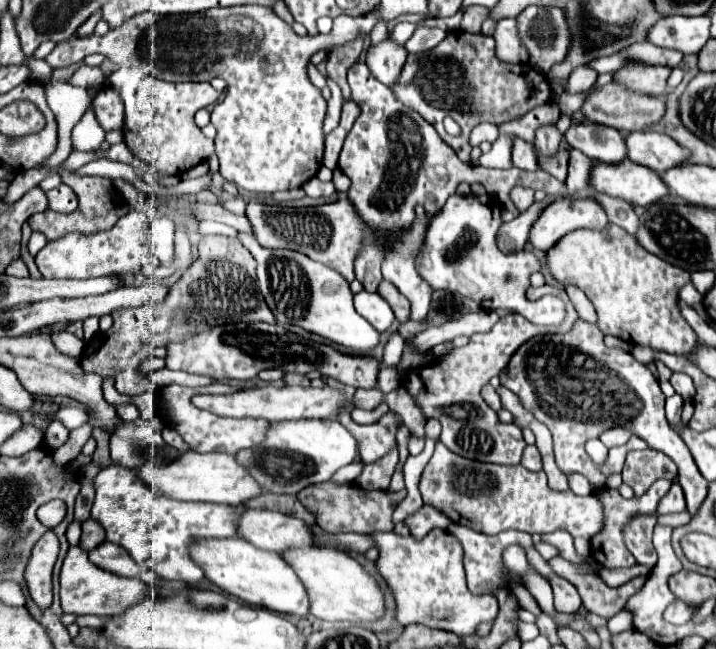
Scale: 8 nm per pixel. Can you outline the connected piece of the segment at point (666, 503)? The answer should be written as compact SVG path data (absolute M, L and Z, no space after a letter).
M673 483L671 489L667 491L667 495L661 497L659 507L657 507L657 515L675 513L675 511L685 511L685 497L683 497L683 489L679 483Z

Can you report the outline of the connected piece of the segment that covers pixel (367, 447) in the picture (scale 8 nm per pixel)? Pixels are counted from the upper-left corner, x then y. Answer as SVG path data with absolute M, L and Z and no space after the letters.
M391 411L387 415L383 415L377 423L371 423L371 425L357 425L349 417L349 413L341 413L341 417L337 417L337 421L341 421L349 429L349 433L357 439L357 443L361 445L363 463L373 463L375 459L389 453L389 449L395 445L395 431L401 423L401 419L397 415L393 415Z

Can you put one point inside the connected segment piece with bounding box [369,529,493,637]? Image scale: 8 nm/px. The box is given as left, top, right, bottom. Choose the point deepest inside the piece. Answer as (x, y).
(427, 579)

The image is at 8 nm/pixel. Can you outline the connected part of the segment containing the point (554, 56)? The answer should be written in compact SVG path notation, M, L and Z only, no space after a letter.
M527 7L519 13L517 19L517 31L521 37L521 43L527 47L531 63L529 67L537 69L539 73L547 73L553 65L559 65L565 59L565 53L569 53L569 25L565 21L565 13L557 7Z

